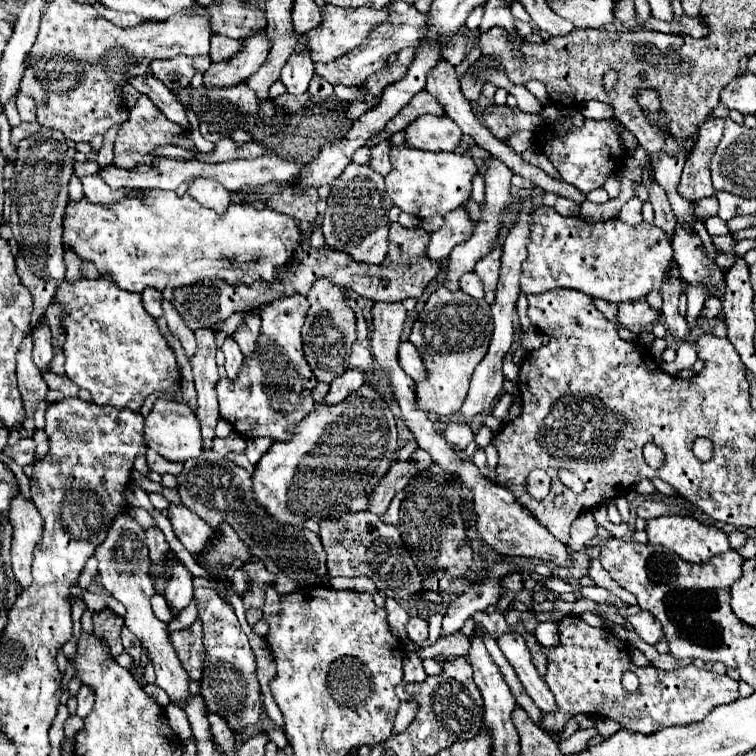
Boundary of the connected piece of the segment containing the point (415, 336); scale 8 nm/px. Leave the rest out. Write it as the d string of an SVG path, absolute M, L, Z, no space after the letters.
M438 288L426 300L410 334L410 342L420 350L428 372L424 382L416 382L416 402L422 410L444 416L460 410L470 386L470 376L484 358L484 352L488 352L488 340L492 336L490 312L482 310L482 306L488 304L476 302L474 298L472 304L468 304L468 294L450 292L446 288Z

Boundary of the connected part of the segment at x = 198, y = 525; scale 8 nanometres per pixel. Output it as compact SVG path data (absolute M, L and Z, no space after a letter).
M170 504L168 518L172 522L174 534L180 538L180 542L186 546L190 554L198 556L214 534L208 522L204 522L198 514L188 510L184 504Z

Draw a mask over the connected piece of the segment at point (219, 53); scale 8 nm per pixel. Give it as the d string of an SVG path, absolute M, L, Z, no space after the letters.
M214 34L210 42L210 58L212 62L222 62L226 58L232 58L236 56L236 52L240 52L240 46L244 46L242 40L232 40L228 36Z

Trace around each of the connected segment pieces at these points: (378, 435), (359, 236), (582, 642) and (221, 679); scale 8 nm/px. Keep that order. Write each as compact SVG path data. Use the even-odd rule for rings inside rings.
M360 386L348 400L336 406L316 406L294 430L288 442L274 442L272 448L260 458L252 474L252 496L268 516L280 520L280 524L304 526L308 518L316 524L320 520L330 520L332 516L342 516L344 512L368 510L370 496L376 490L380 478L388 472L390 464L396 460L398 436L396 420L388 410L388 404L374 392L372 386Z
M350 162L342 172L340 180L332 184L332 192L328 196L328 208L324 212L322 232L326 236L326 246L334 250L348 252L360 262L380 264L388 252L386 236L388 236L388 212L392 202L384 188L384 178L372 172L368 166L360 166Z
M564 616L558 622L560 644L552 650L546 650L548 656L548 672L546 684L556 696L558 712L544 714L544 728L550 732L558 732L564 728L566 720L576 714L604 716L622 724L622 728L654 734L664 726L678 726L698 722L708 716L714 706L728 704L738 698L738 682L728 674L716 674L712 670L696 668L694 664L676 668L676 670L660 670L654 666L638 668L632 664L628 648L604 628L592 628L580 616ZM626 670L632 670L640 678L640 688L634 694L624 692L620 678Z
M196 588L194 598L198 600L198 618L204 622L204 650L206 650L204 672L200 680L200 694L206 700L208 712L222 716L228 722L230 730L234 734L240 734L246 730L246 722L242 722L242 708L260 708L260 684L256 678L256 664L254 664L252 648L248 644L248 636L242 632L242 626L234 614L234 608L230 604L224 604L224 600L220 600L216 590Z

